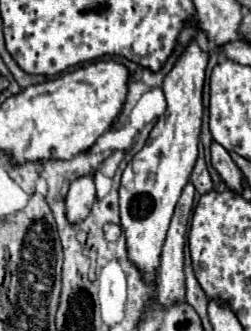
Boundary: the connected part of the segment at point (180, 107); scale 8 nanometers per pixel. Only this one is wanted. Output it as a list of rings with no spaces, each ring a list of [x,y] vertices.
[[[190,40],[176,64],[164,78],[166,110],[152,128],[144,148],[128,162],[120,184],[120,218],[128,242],[128,258],[144,272],[146,282],[156,280],[164,236],[184,184],[198,156],[198,134],[202,126],[202,88],[208,52]]]

